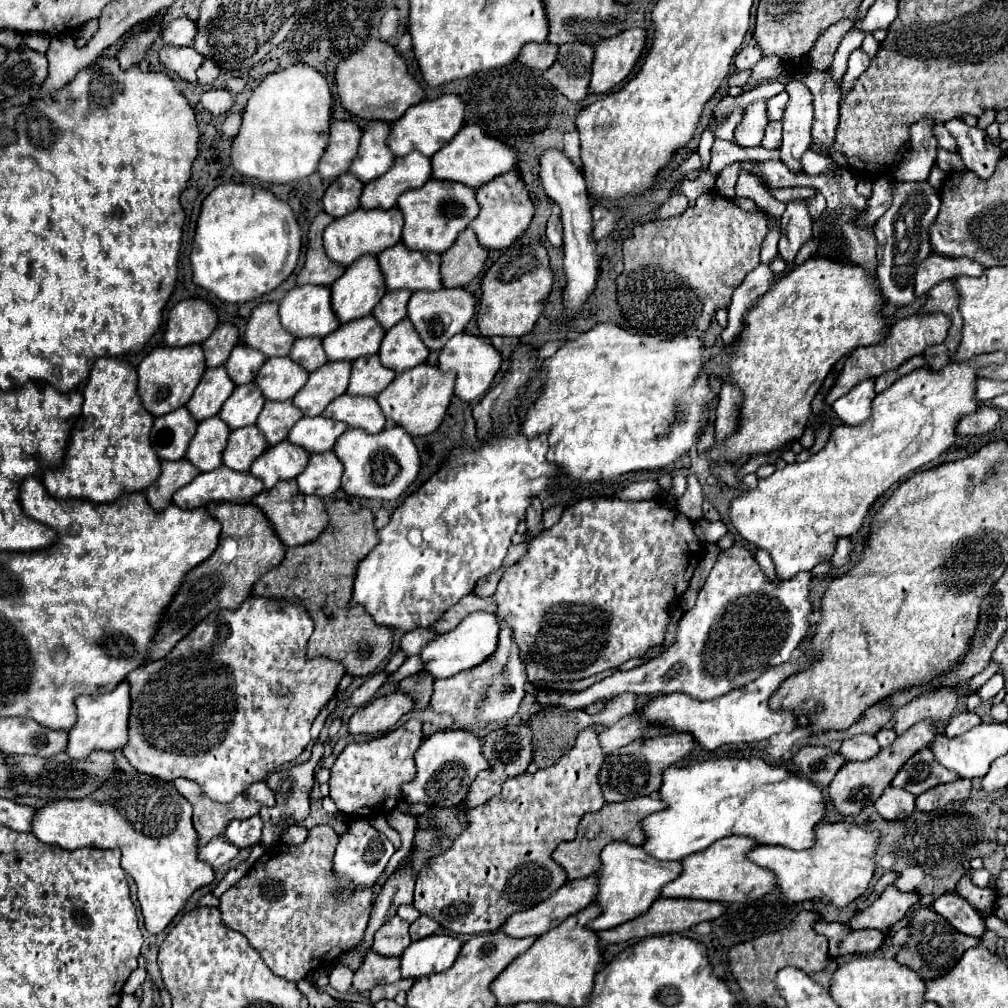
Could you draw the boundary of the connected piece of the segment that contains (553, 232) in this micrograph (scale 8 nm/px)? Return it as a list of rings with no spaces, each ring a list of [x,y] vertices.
[[[551,204],[551,218],[547,222],[547,240],[553,246],[561,246],[563,244],[563,228],[561,228],[561,218],[559,218],[559,208],[557,204]]]

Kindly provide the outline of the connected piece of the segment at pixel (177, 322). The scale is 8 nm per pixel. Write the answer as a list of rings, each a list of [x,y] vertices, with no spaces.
[[[199,298],[181,300],[169,312],[163,340],[167,346],[201,344],[217,326],[217,314]]]

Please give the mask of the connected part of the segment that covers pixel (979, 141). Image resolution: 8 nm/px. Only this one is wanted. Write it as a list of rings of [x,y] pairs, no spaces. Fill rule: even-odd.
[[[953,118],[945,122],[945,128],[957,140],[957,152],[965,162],[967,170],[973,170],[979,178],[989,178],[997,160],[1001,158],[1001,148],[989,142],[985,130],[977,130],[967,126],[961,118]]]

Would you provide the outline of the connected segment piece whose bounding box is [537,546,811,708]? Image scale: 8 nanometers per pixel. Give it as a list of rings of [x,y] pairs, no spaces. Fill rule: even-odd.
[[[731,546],[729,550],[721,552],[707,582],[699,590],[697,604],[687,610],[679,622],[675,642],[657,658],[649,660],[647,664],[641,664],[633,670],[625,672],[615,672],[613,676],[593,684],[591,688],[575,694],[547,694],[539,692],[537,702],[539,704],[561,704],[565,708],[585,708],[593,704],[599,698],[611,700],[623,692],[633,692],[633,694],[645,694],[645,696],[657,696],[657,694],[673,694],[673,692],[683,692],[687,696],[693,696],[697,700],[713,700],[717,696],[723,696],[735,688],[743,688],[755,678],[759,678],[763,672],[769,668],[775,668],[783,662],[787,662],[793,654],[793,650],[805,640],[809,632],[809,622],[807,616],[811,614],[811,604],[809,604],[809,582],[811,582],[811,572],[797,574],[789,580],[781,580],[777,586],[769,584],[761,566],[757,560],[751,556],[751,552],[743,546]]]

